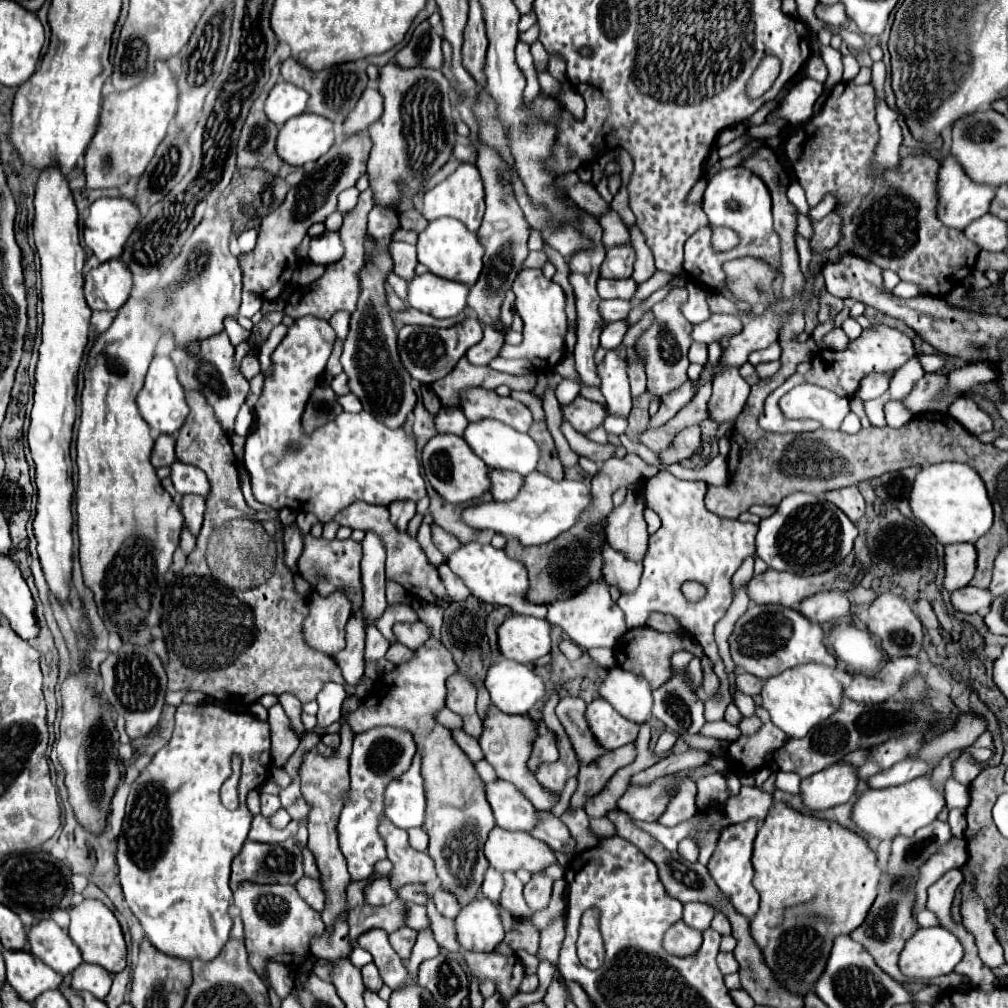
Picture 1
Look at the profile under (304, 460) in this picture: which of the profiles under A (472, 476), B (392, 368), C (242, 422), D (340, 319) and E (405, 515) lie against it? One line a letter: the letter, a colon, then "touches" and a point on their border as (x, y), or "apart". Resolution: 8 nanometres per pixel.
A: touches (421, 469)
B: touches (379, 421)
C: touches (253, 422)
D: touches (333, 328)
E: touches (403, 500)

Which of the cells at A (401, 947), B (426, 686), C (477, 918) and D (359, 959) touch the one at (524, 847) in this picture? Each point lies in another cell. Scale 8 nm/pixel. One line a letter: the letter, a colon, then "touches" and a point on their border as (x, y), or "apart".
A: apart
B: touches (485, 843)
C: apart
D: apart

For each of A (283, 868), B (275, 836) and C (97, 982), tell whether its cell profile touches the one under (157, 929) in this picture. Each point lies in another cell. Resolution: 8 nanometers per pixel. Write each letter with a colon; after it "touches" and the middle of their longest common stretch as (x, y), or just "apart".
A: touches (230, 866)
B: touches (249, 827)
C: apart

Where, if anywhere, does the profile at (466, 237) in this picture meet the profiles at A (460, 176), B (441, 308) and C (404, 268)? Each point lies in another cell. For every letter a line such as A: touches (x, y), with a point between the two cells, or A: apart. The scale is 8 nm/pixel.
A: touches (457, 220)
B: touches (449, 279)
C: touches (416, 252)

